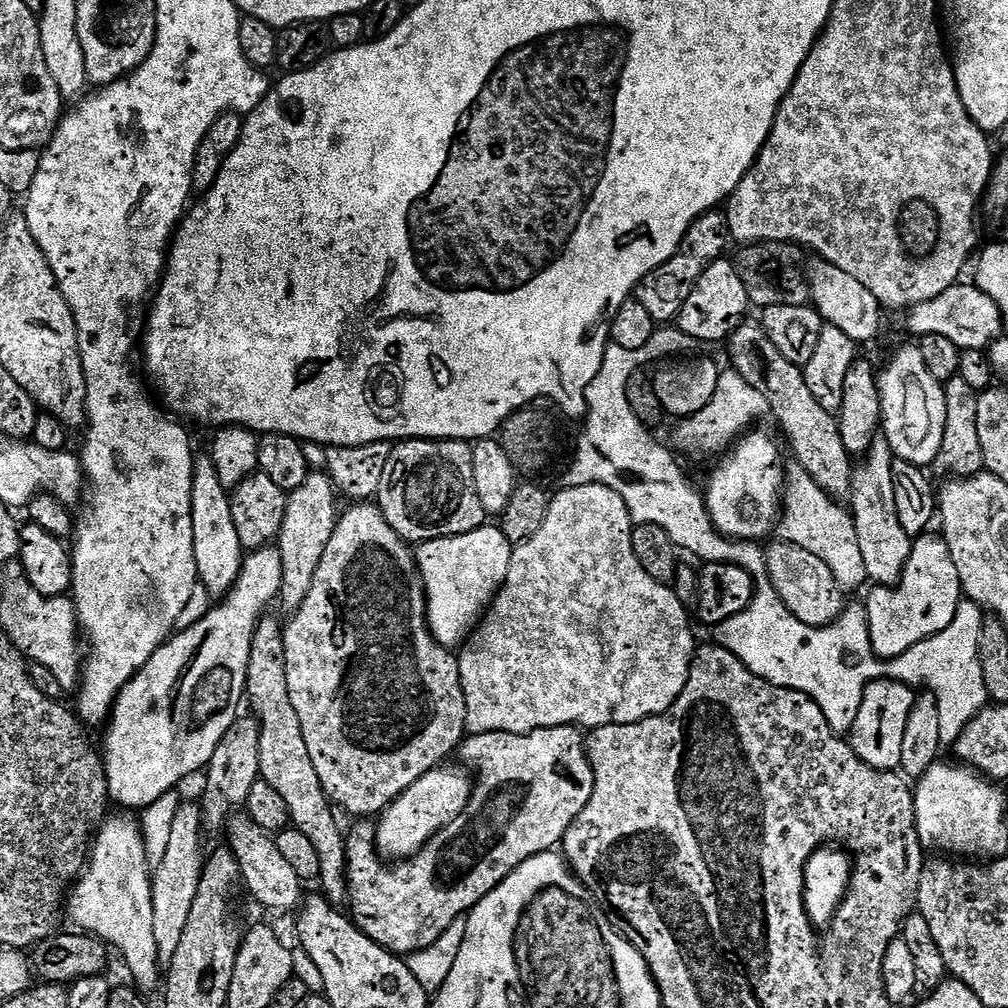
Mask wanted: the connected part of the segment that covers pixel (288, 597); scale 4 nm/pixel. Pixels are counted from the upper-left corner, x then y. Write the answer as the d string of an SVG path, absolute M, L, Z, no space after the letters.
M309 471L306 482L298 486L298 490L288 493L286 518L278 537L278 547L282 558L282 582L278 604L288 614L300 609L306 602L306 594L310 594L310 586L314 583L314 574L318 571L318 562L322 562L322 554L326 554L326 546L330 542L330 534L334 534L338 519L336 508L338 491L332 483L327 471Z

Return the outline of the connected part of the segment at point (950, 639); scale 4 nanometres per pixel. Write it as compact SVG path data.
M679 326L657 327L650 342L646 342L646 346L640 347L639 350L625 350L623 346L609 343L594 382L590 382L590 386L586 388L584 404L587 417L582 424L584 433L581 434L580 441L576 444L576 457L573 458L572 465L569 466L568 473L564 476L563 487L601 484L612 488L622 498L622 502L626 502L633 525L662 526L662 530L666 530L666 534L681 553L689 552L690 555L697 556L700 562L709 564L742 566L742 570L749 572L756 582L754 598L750 606L742 610L742 614L734 614L734 618L715 625L715 643L730 650L730 654L738 657L755 676L762 678L768 684L779 688L789 688L809 696L822 710L833 732L846 734L851 731L854 718L857 717L858 708L861 706L862 694L868 684L874 680L900 680L909 686L924 684L920 686L932 692L934 698L937 699L938 715L941 718L941 742L944 746L955 745L962 730L966 730L969 722L986 707L990 700L982 674L982 663L979 662L979 635L982 633L983 620L986 617L980 605L967 598L961 599L958 610L954 614L954 622L950 622L946 630L942 630L937 636L931 636L910 646L906 654L896 657L895 660L881 660L873 652L868 629L868 609L863 603L849 603L832 624L824 627L800 622L795 614L786 608L769 580L768 573L765 571L765 549L755 540L730 540L716 529L708 513L705 497L701 493L699 496L684 481L684 472L680 469L679 462L672 457L673 449L663 448L648 433L651 432L649 425L641 422L634 414L634 410L630 410L630 402L626 398L626 382L635 372L645 367L643 364L652 364L655 360L662 359L663 356L676 358L681 354L692 354L695 353L692 352L695 348L698 348L698 342L690 338L690 334L683 332Z

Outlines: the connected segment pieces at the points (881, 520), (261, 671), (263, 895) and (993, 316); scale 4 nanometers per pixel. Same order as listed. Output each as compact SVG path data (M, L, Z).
M877 438L872 441L866 455L852 474L852 521L858 534L862 558L866 562L866 574L869 581L876 586L895 586L900 581L910 558L913 542L913 537L908 536L906 530L902 530L902 522L898 522L898 506L894 502L892 477L893 459L892 447L888 445L888 441Z
M271 614L261 616L260 620L257 622L256 629L254 630L253 641L250 645L249 669L246 670L246 700L248 704L249 702L252 703L252 708L256 711L253 712L254 719L260 723L260 737L258 738L260 779L270 782L270 786L274 786L274 790L278 790L278 794L285 799L291 827L302 830L302 834L306 834L306 838L310 838L310 843L314 846L314 850L318 854L318 870L320 871L320 879L318 881L319 887L324 887L322 892L327 899L331 900L333 904L340 906L348 900L348 859L344 857L346 850L348 849L346 835L341 832L341 830L338 830L338 827L334 822L334 814L332 813L334 805L332 801L329 800L328 795L322 790L322 782L318 778L318 770L314 770L314 762L310 758L310 750L306 750L306 738L302 738L302 722L298 722L298 714L294 710L294 702L290 702L290 686L286 686L286 642L284 641L284 626L285 621L283 619L279 620L278 617L271 616Z
M233 814L228 817L227 836L227 847L236 856L240 866L240 879L243 887L248 887L249 894L264 908L277 908L280 912L288 912L291 908L292 911L299 909L305 895L305 885L298 878L298 873L286 863L286 857L278 851L275 839L246 814Z
M958 282L950 290L914 306L908 313L908 328L916 338L937 335L950 340L958 349L987 349L994 340L1001 339L1000 332L1006 327L1006 321L1000 315L998 306L976 287L975 283Z

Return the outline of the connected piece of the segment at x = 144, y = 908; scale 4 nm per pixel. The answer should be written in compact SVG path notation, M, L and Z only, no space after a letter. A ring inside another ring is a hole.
M109 815L91 841L86 867L73 883L67 897L66 916L68 912L77 929L110 942L113 949L120 948L129 970L140 979L139 987L152 988L161 983L162 965L158 942L154 938L154 902L148 848L144 845L139 822L132 817L135 815L122 815L126 816Z

